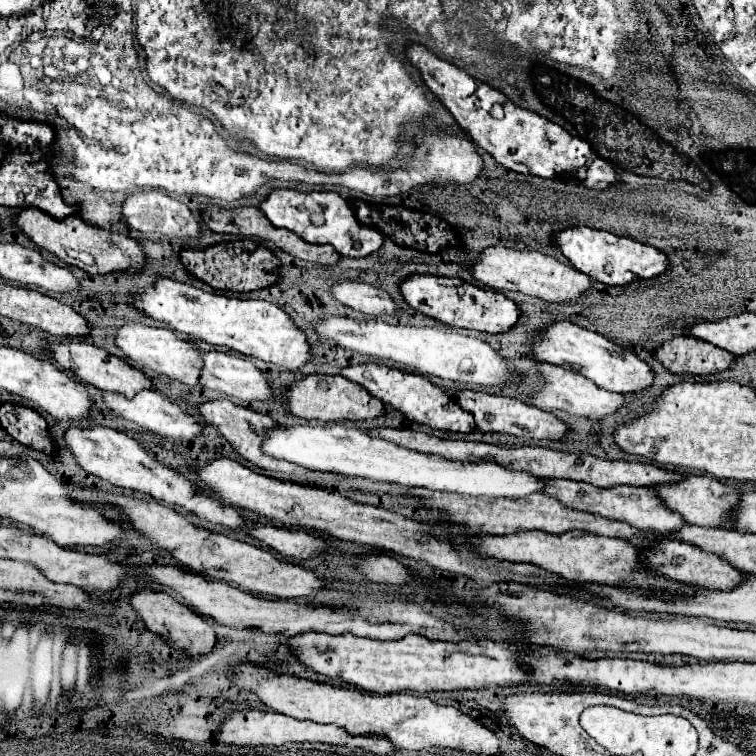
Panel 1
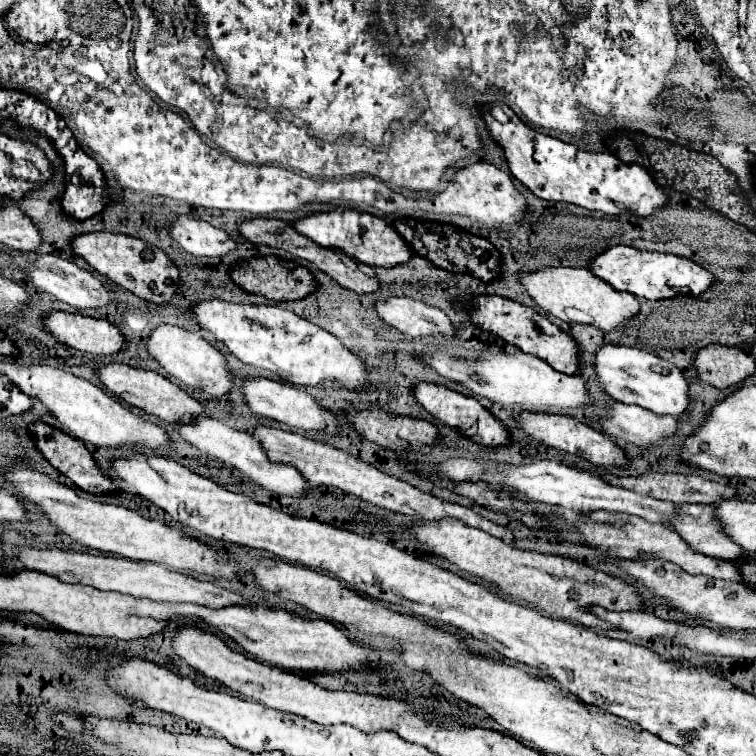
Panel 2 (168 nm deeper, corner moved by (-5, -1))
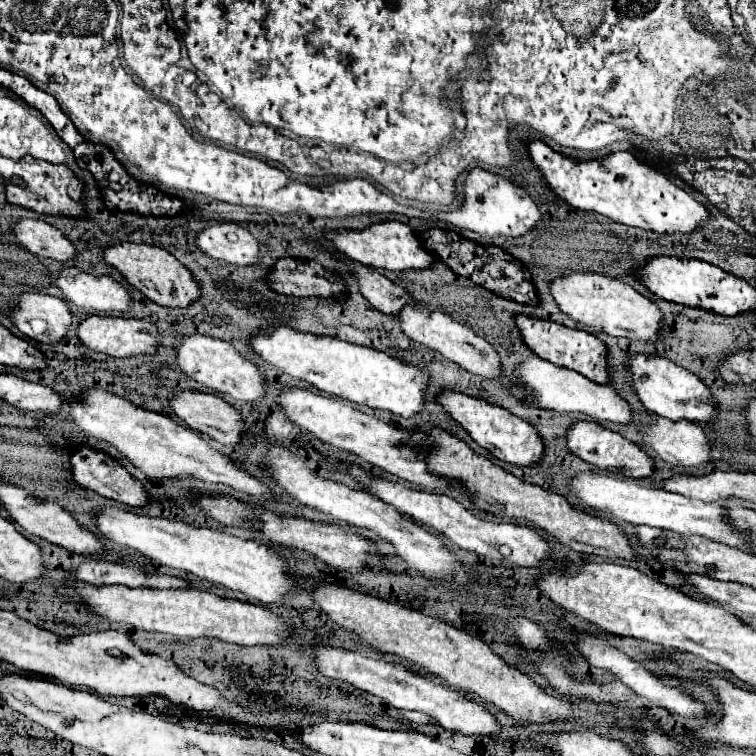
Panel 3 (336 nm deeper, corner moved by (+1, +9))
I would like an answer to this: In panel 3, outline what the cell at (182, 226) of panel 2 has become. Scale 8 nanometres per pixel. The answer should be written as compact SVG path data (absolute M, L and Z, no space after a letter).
M216 222L196 234L196 246L210 258L246 266L258 258L258 240L240 224Z

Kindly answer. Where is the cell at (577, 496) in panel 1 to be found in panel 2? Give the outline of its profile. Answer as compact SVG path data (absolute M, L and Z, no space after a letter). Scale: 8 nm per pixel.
M684 504L680 506L680 520L670 524L680 536L696 550L706 552L708 556L720 556L720 560L730 562L746 562L750 554L730 540L730 536L722 530L720 522L714 516L712 506L700 504Z

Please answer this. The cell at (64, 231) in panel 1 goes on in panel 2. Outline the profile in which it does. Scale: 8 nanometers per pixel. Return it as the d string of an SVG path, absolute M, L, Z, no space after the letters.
M84 234L72 240L72 248L80 254L92 268L96 268L102 276L110 278L124 290L136 294L142 300L154 304L168 304L180 288L180 274L172 260L156 246L150 246L138 238L124 236L124 234Z

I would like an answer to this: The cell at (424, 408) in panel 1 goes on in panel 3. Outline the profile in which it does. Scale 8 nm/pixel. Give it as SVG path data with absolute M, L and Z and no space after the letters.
M442 390L436 396L436 404L440 404L456 422L460 422L460 426L472 436L472 440L478 446L490 450L498 460L518 464L518 466L530 466L540 460L544 446L542 440L538 438L538 432L522 418L510 414L506 408L488 404L486 400L462 392L454 392L454 390Z

